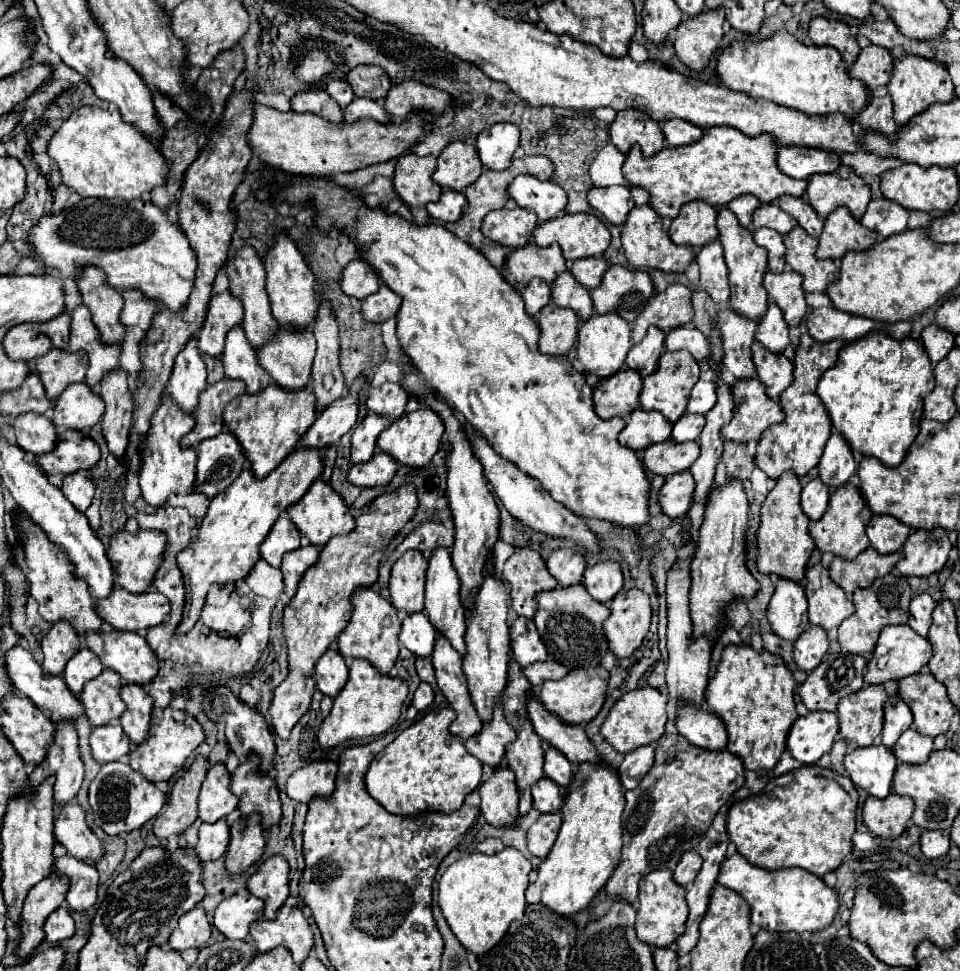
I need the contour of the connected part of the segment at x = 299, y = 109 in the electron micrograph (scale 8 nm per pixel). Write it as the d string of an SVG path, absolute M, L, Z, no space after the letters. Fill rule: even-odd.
M309 89L303 93L297 93L291 99L291 107L295 113L315 113L331 123L343 123L343 111L331 97L327 97L325 89Z

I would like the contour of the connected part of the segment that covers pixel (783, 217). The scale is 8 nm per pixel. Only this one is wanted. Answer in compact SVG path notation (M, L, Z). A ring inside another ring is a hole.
M759 205L759 209L753 213L753 227L771 227L781 235L787 235L797 225L795 219L791 219L785 211L781 211L777 205Z

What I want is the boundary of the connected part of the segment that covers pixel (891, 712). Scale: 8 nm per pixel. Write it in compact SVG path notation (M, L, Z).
M891 695L885 703L885 723L881 731L881 745L887 749L893 749L895 741L911 725L911 721L913 721L913 715L909 707L897 695Z

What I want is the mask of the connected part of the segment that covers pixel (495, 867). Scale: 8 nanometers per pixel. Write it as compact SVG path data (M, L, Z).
M505 847L493 855L479 851L467 853L443 873L439 881L439 907L447 917L451 931L467 951L485 955L501 941L511 921L523 917L529 871L529 859L525 859L515 847Z

